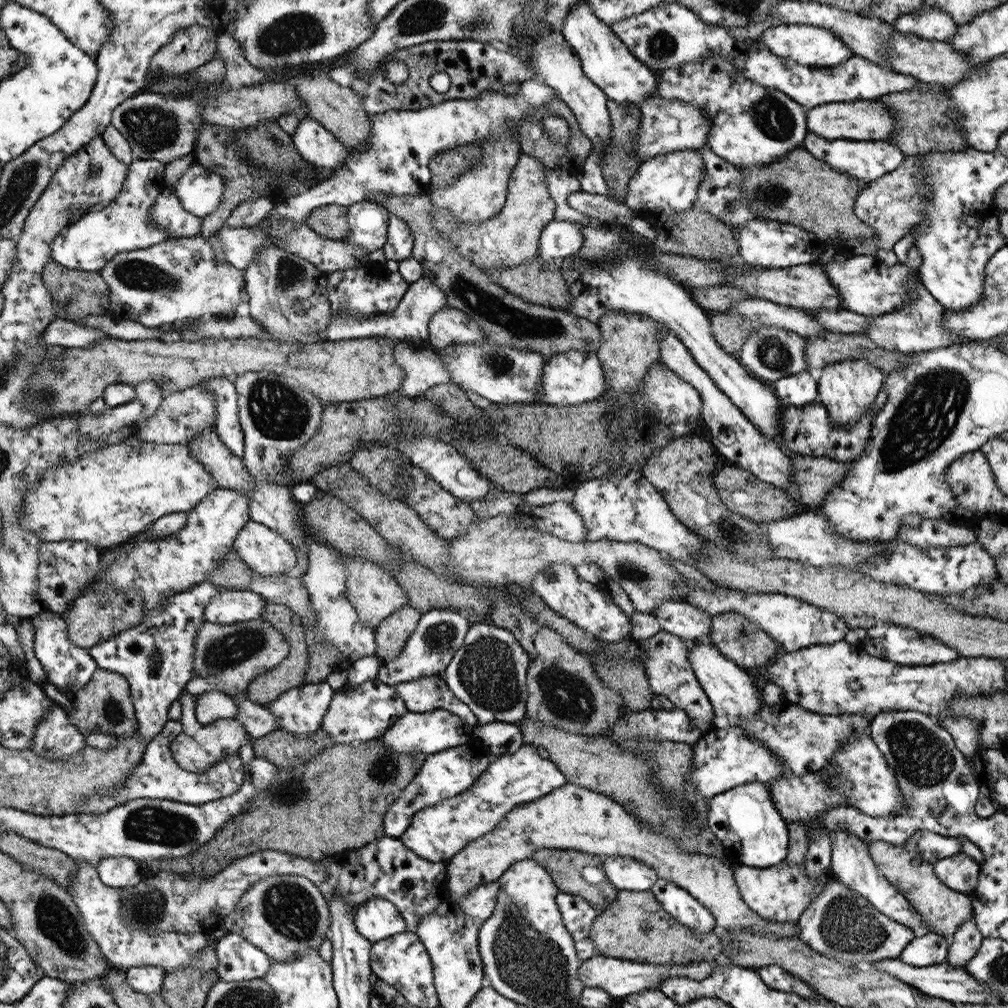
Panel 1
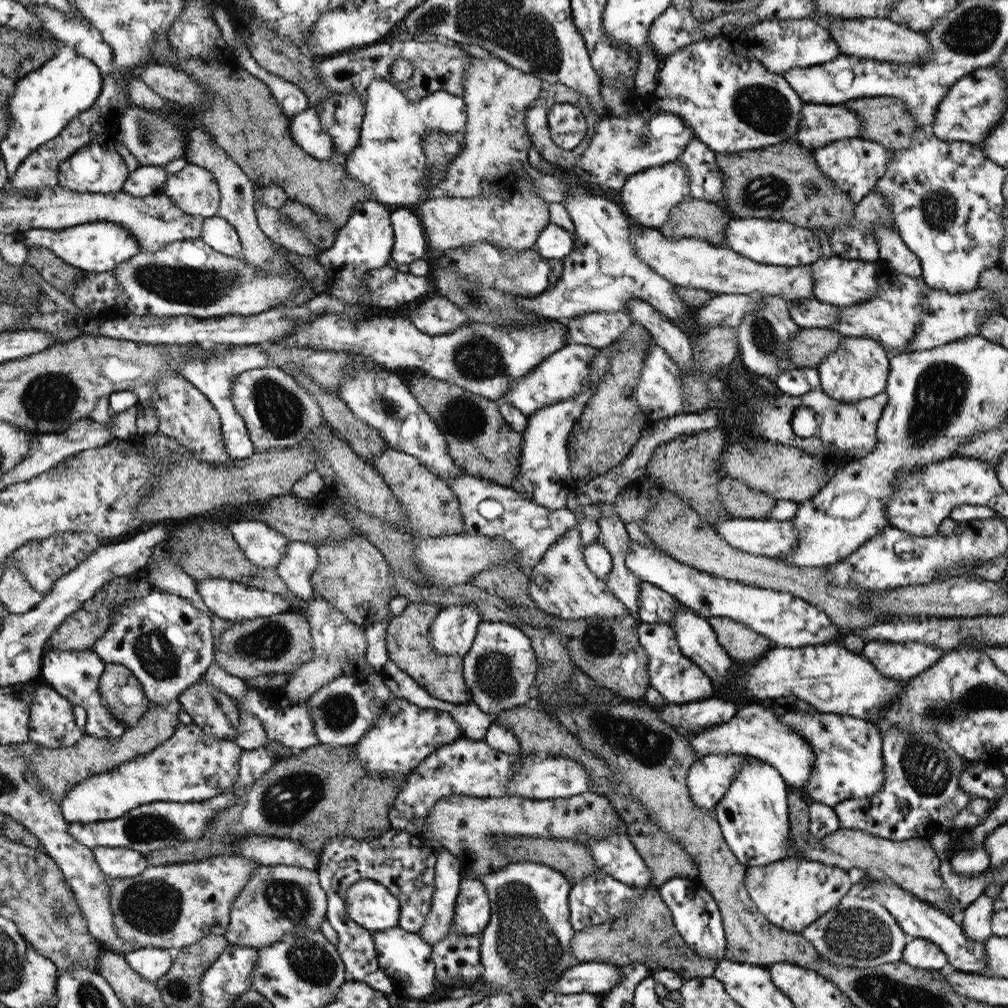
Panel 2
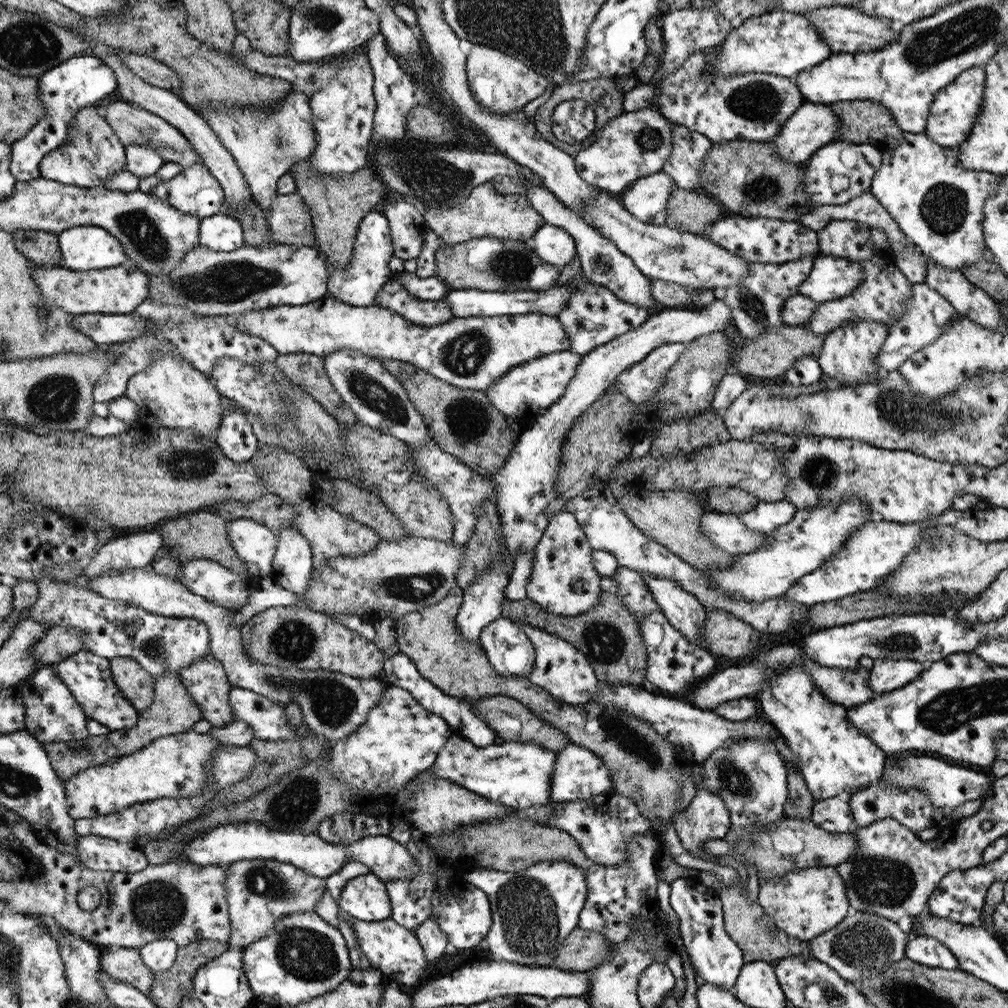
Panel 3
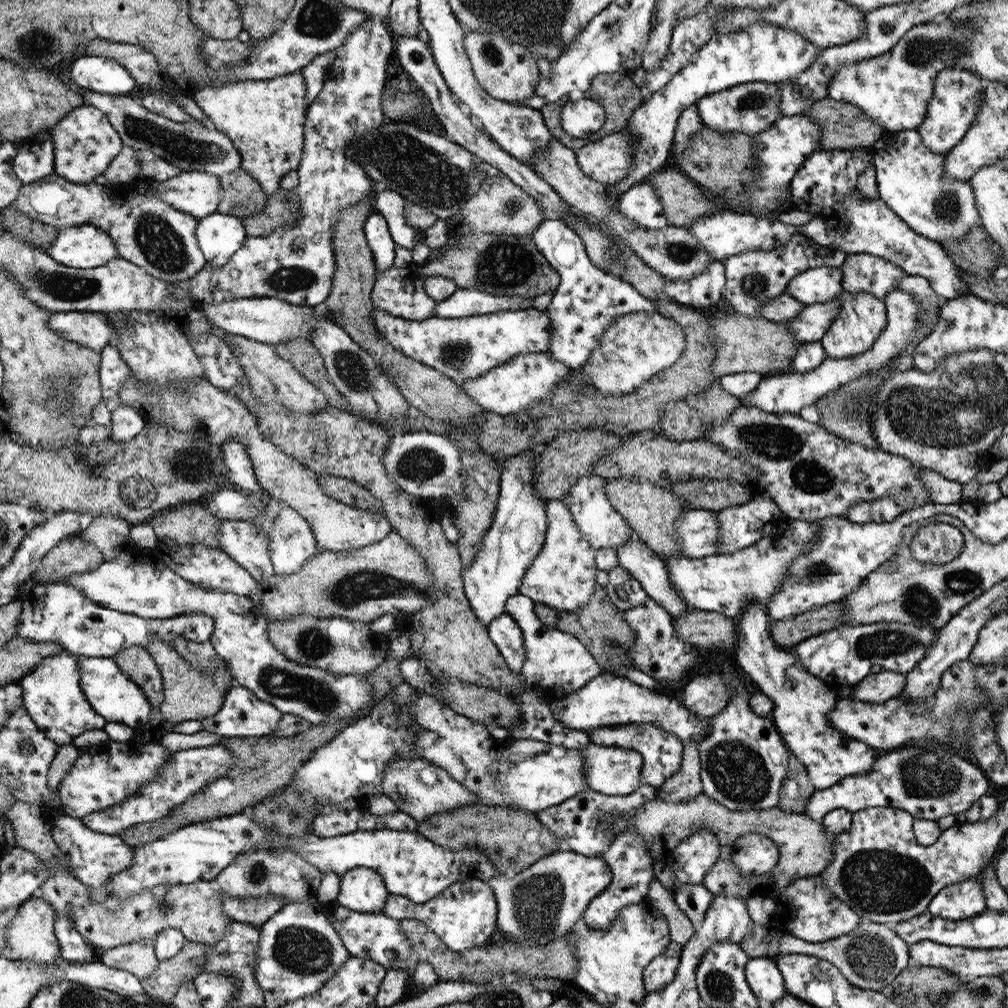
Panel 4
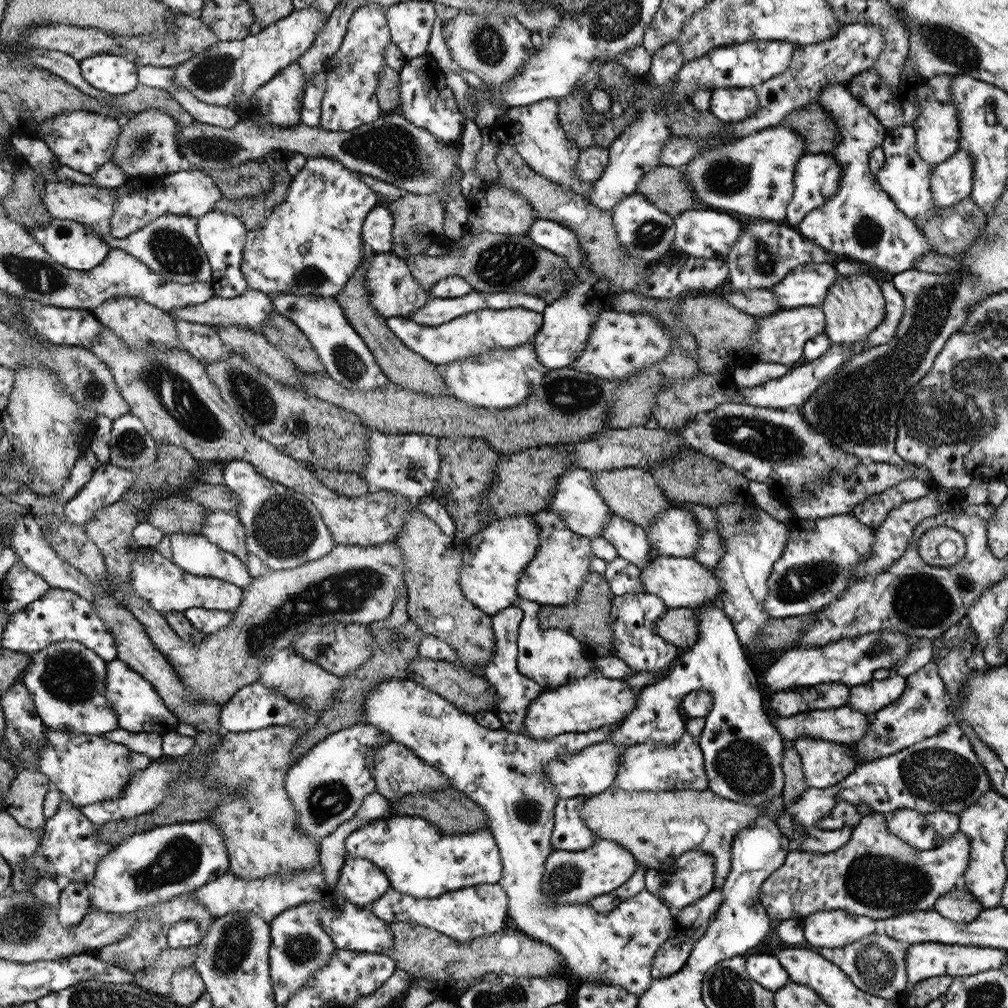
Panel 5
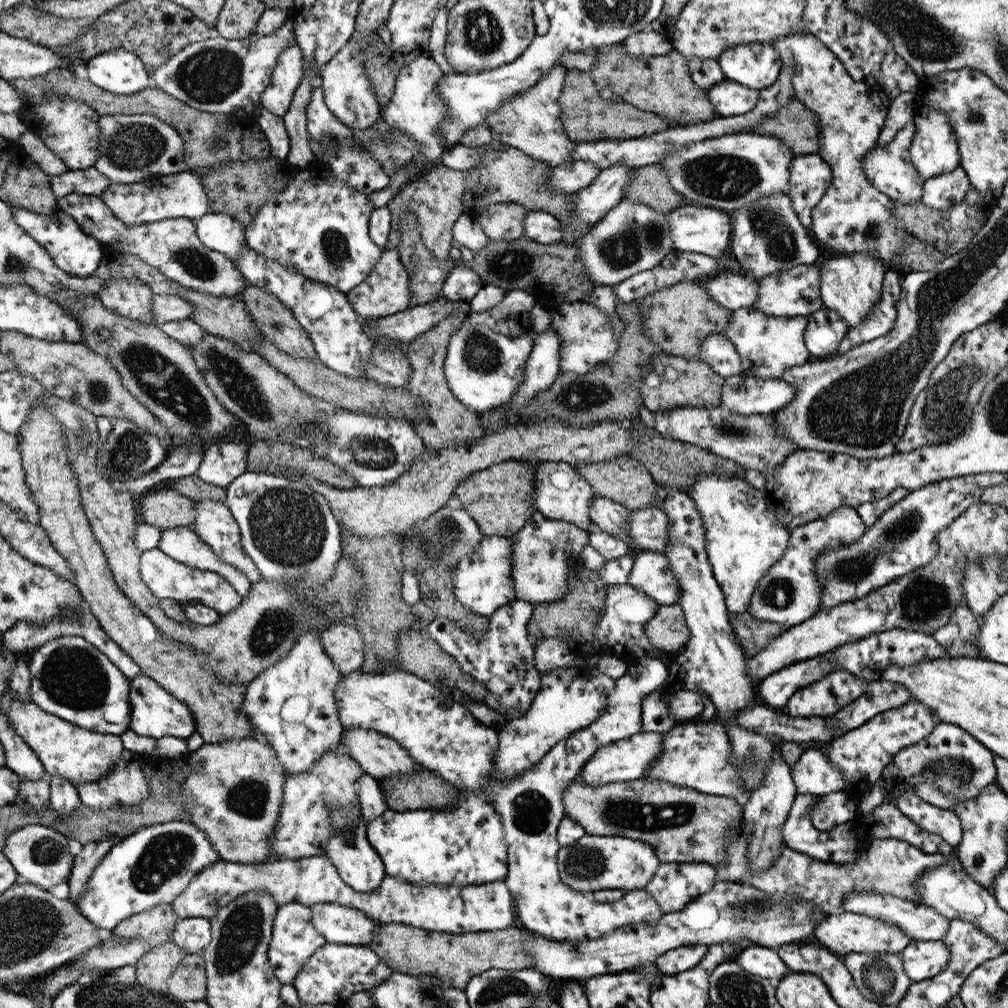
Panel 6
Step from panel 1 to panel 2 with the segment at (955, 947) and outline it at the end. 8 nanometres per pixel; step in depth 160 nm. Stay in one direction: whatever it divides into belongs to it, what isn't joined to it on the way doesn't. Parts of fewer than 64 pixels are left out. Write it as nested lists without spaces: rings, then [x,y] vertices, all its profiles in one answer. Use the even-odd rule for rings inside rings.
[[[982,894],[965,908],[958,920],[968,938],[985,943],[993,935],[991,920],[994,913],[992,897]]]

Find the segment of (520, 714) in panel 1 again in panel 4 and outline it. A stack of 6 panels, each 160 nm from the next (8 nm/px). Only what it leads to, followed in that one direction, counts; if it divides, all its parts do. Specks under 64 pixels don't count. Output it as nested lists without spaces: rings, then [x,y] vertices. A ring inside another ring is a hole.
[[[505,612],[490,622],[487,631],[500,655],[504,657],[507,667],[520,675],[526,656],[522,632],[516,621]]]

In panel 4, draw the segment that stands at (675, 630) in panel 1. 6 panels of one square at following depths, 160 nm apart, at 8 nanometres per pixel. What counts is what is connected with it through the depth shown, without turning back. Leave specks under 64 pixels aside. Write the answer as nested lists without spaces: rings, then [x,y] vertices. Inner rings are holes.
[[[620,566],[609,572],[606,589],[614,606],[622,611],[636,608],[649,599],[640,582]]]

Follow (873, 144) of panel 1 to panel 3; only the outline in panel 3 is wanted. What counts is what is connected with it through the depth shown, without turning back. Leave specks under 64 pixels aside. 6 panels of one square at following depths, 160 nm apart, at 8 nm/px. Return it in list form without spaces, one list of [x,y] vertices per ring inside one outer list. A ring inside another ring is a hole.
[[[834,140],[822,148],[808,160],[804,166],[805,192],[808,203],[814,205],[840,205],[846,204],[853,198],[858,198],[863,192],[869,192],[872,179],[882,165],[883,148],[868,143],[848,143]],[[842,176],[848,180],[848,188],[836,192],[832,188],[832,178]]]

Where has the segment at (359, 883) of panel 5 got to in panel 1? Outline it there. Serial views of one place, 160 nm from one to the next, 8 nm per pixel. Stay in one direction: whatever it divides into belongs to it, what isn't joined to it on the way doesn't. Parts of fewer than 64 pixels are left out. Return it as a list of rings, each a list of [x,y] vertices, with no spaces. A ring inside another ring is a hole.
[[[380,896],[356,907],[355,925],[357,931],[372,943],[407,930],[405,920],[395,903]]]

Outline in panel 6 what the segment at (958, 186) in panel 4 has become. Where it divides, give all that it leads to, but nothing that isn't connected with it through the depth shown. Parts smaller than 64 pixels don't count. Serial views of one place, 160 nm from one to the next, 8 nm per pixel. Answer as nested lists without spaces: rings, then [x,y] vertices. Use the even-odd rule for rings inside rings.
[[[910,122],[903,126],[902,130],[896,133],[896,136],[885,146],[877,146],[868,152],[864,157],[864,174],[867,175],[868,180],[880,190],[881,193],[886,194],[894,201],[902,204],[911,204],[921,200],[923,196],[924,179],[918,174],[914,164],[910,158],[910,147],[915,135],[915,124]]]

